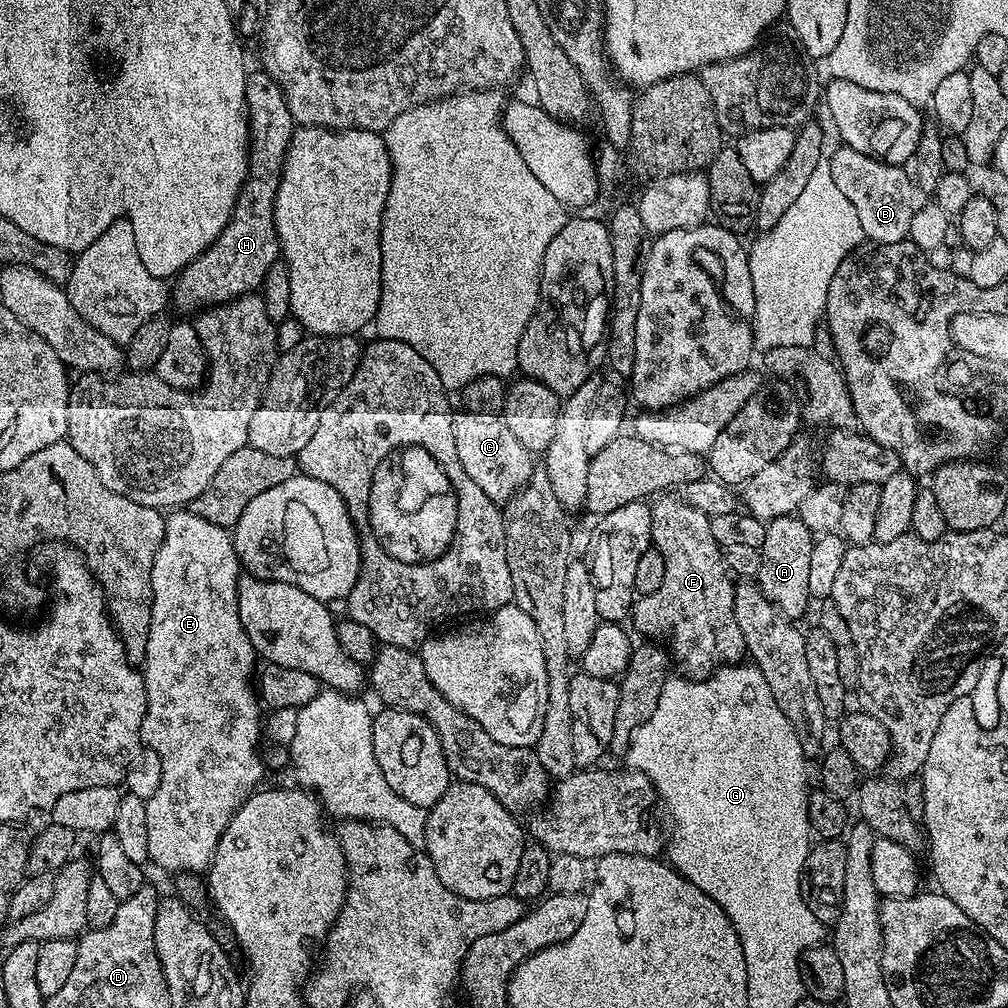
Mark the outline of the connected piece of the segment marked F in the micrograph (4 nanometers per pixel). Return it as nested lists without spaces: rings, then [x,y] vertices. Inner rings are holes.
[[[664,494],[651,501],[652,544],[662,554],[666,562],[666,578],[654,594],[639,597],[632,605],[630,621],[641,632],[641,637],[663,642],[673,661],[680,663],[685,677],[695,681],[705,679],[718,666],[745,659],[746,649],[742,629],[734,616],[734,596],[736,584],[724,563],[724,554],[719,544],[714,542],[712,521],[702,510],[694,510],[688,501],[679,495]]]

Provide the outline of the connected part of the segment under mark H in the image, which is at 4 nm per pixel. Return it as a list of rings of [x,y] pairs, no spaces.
[[[254,70],[246,78],[244,111],[248,114],[248,176],[236,199],[232,217],[216,241],[194,258],[175,277],[170,304],[180,312],[199,313],[239,296],[255,293],[266,278],[266,270],[281,259],[280,239],[274,222],[274,202],[284,169],[284,156],[292,141],[294,121],[284,91],[269,72]]]

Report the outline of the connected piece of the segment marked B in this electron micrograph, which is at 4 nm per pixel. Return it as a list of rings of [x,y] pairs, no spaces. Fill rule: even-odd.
[[[840,146],[830,160],[831,156],[826,164],[828,173],[834,178],[834,186],[838,186],[838,190],[850,198],[850,206],[854,206],[858,214],[864,236],[873,244],[909,239],[910,222],[916,213],[912,199],[918,196],[918,188],[909,169],[898,164],[886,164],[847,146]]]

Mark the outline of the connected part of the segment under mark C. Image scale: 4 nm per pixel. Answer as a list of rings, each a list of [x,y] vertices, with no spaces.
[[[460,410],[453,415],[452,424],[454,425],[454,442],[458,446],[458,462],[462,462],[462,470],[478,484],[482,494],[486,494],[486,498],[490,498],[498,506],[507,504],[521,488],[528,484],[534,467],[533,453],[528,452],[526,446],[518,442],[518,438],[514,438],[510,426],[506,426],[506,422],[499,415]]]

